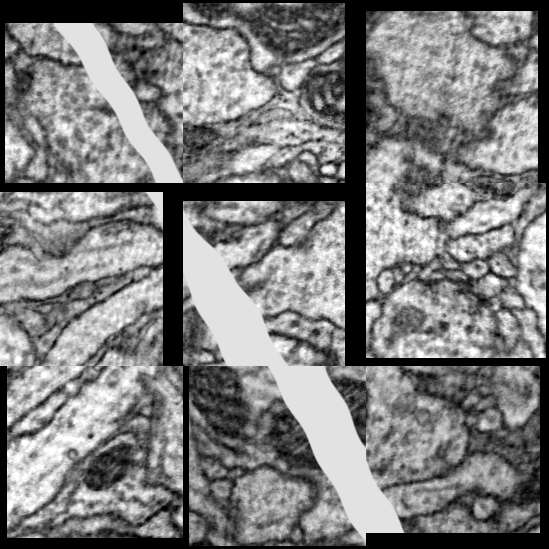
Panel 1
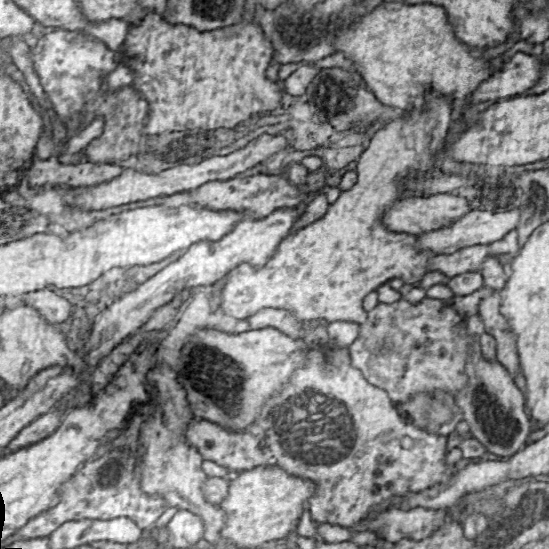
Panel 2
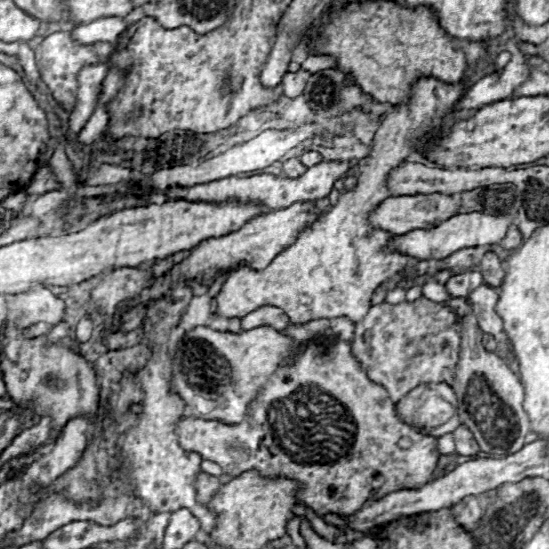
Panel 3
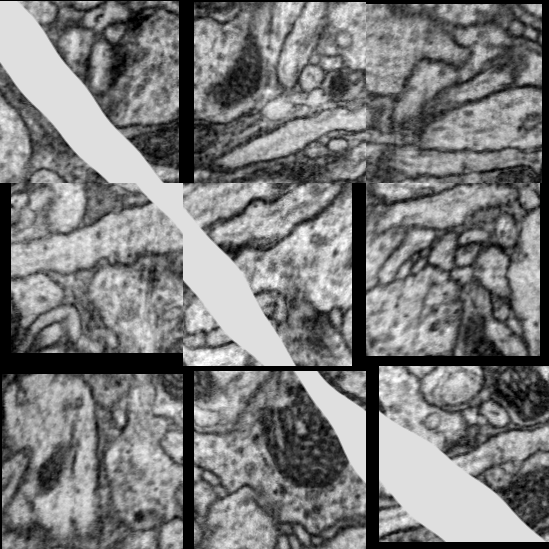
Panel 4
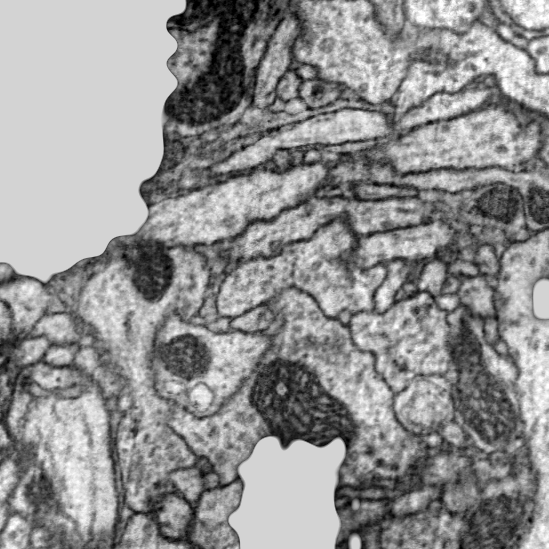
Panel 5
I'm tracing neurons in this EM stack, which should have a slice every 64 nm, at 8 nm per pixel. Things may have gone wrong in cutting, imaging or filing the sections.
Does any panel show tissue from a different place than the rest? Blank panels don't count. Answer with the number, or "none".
none

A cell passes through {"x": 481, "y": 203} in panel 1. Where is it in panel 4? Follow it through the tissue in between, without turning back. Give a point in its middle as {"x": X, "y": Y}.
{"x": 449, "y": 208}

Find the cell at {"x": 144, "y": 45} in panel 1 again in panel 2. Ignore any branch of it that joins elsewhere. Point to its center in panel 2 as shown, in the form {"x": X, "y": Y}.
{"x": 50, "y": 5}

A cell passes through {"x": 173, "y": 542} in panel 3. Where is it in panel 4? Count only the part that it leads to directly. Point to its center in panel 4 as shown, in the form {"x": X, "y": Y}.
{"x": 176, "y": 536}

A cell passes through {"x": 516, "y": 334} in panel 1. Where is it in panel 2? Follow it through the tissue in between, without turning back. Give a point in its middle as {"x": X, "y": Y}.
{"x": 488, "y": 344}

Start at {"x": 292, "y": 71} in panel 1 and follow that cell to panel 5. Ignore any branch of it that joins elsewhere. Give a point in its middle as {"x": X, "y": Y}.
{"x": 289, "y": 84}

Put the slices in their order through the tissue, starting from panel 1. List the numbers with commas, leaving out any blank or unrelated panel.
1, 2, 3, 4, 5

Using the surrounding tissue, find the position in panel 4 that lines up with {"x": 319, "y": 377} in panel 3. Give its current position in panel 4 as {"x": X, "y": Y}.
{"x": 335, "y": 376}

